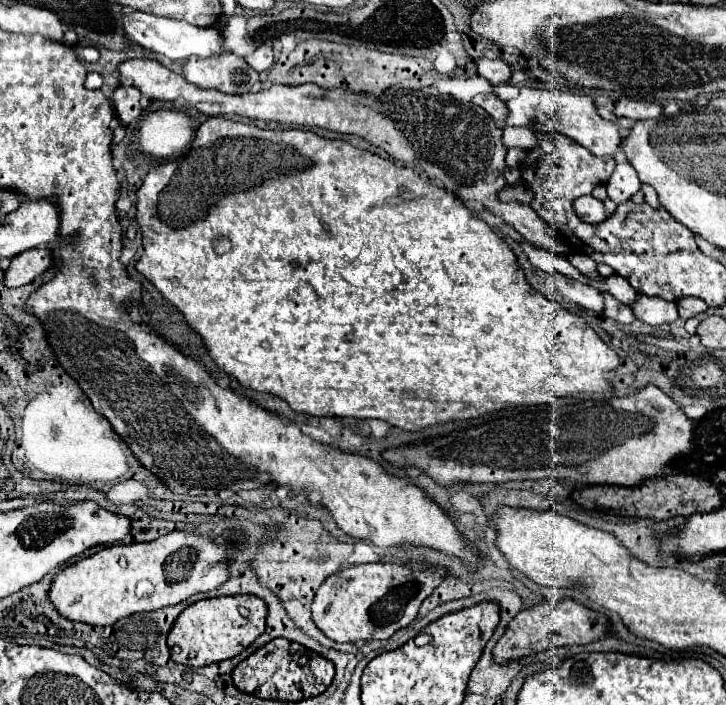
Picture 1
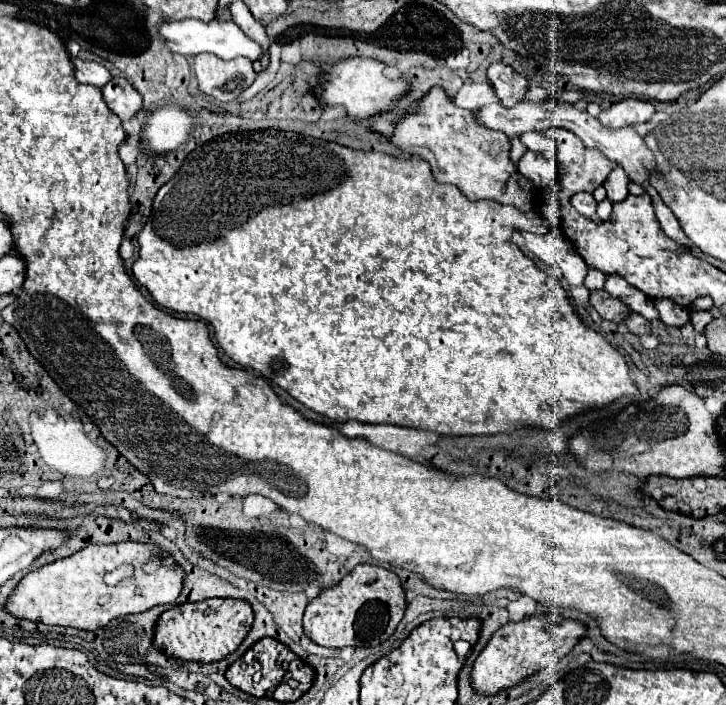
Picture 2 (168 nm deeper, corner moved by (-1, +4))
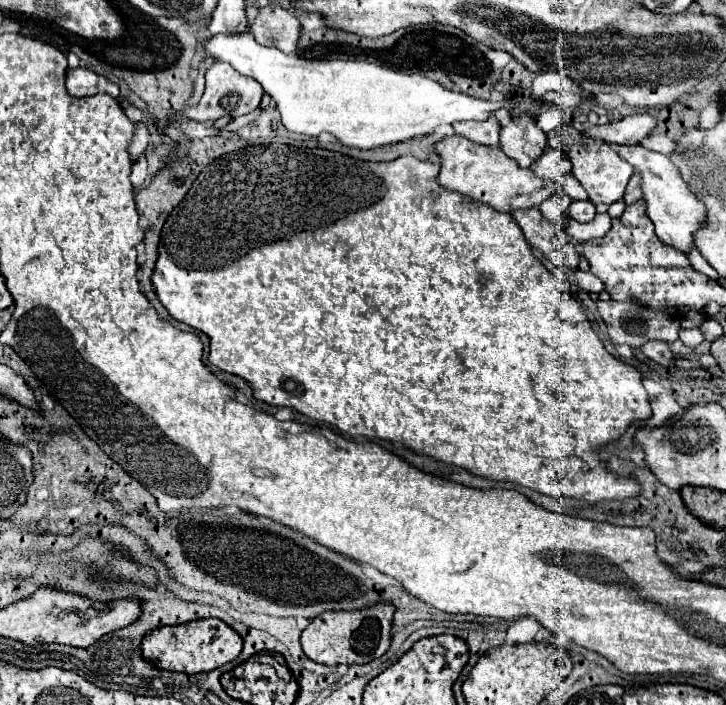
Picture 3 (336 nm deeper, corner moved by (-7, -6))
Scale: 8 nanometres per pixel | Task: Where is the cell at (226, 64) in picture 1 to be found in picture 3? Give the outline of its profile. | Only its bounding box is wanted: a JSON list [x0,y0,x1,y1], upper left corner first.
[186,62,264,122]

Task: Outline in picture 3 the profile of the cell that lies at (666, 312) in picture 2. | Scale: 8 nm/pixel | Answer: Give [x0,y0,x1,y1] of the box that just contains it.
[680,328,704,348]

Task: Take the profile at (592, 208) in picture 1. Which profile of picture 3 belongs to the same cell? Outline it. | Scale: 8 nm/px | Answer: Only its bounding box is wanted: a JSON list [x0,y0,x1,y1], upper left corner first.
[568,200,596,222]

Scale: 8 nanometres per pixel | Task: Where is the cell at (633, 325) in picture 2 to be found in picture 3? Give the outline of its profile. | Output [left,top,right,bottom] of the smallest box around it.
[640,340,674,366]

